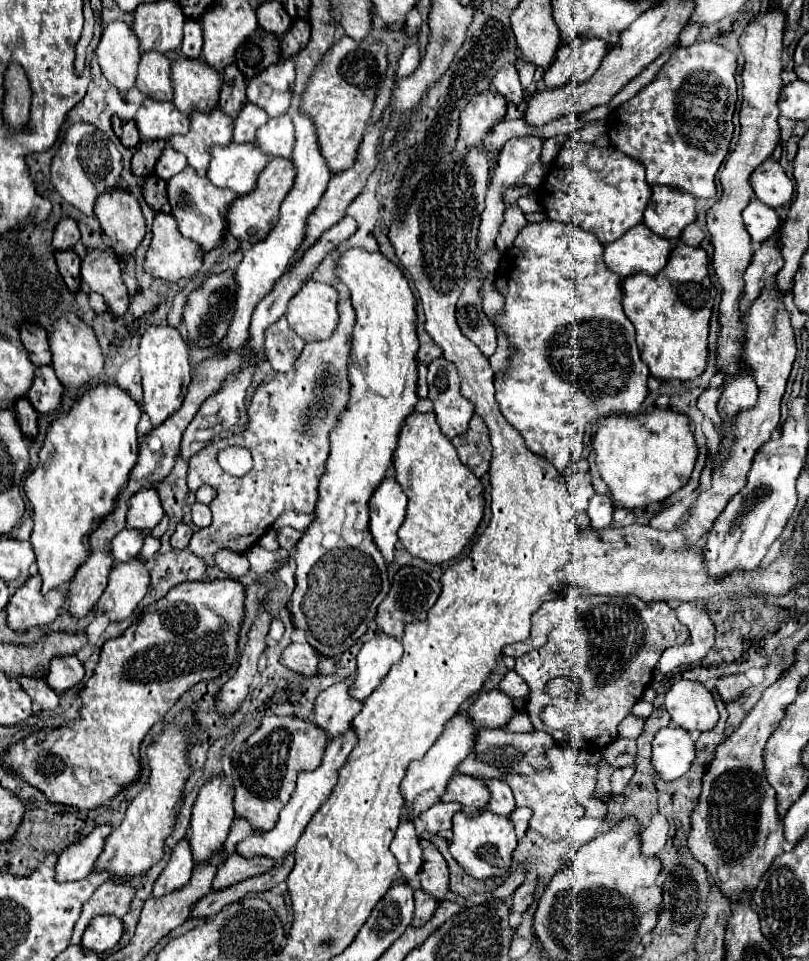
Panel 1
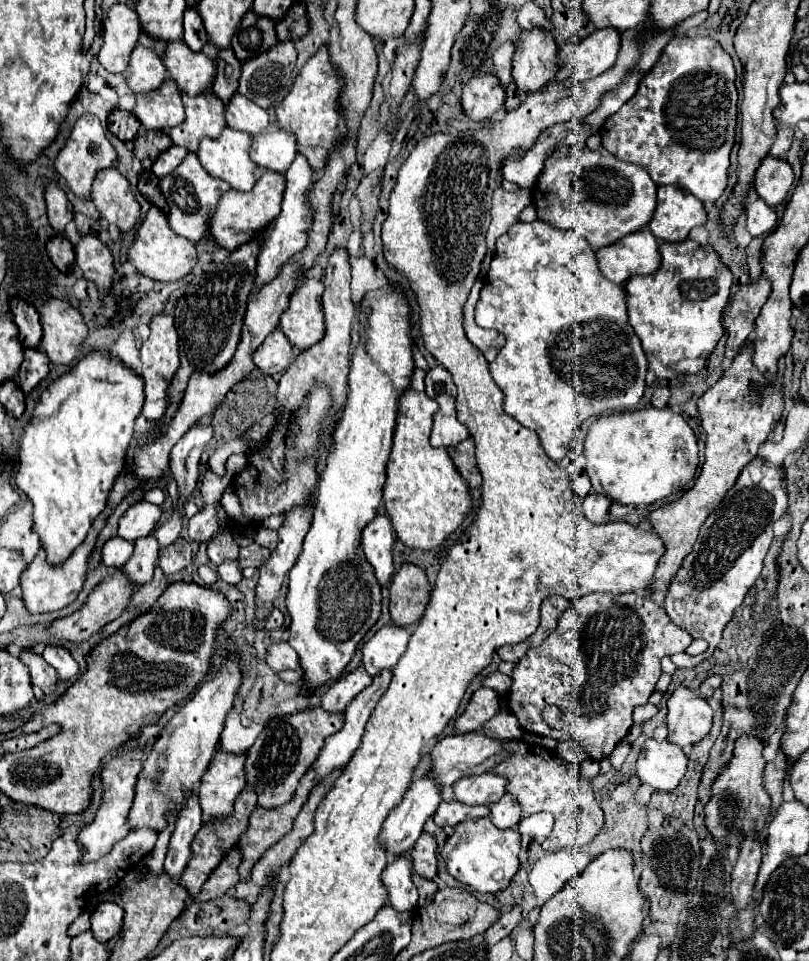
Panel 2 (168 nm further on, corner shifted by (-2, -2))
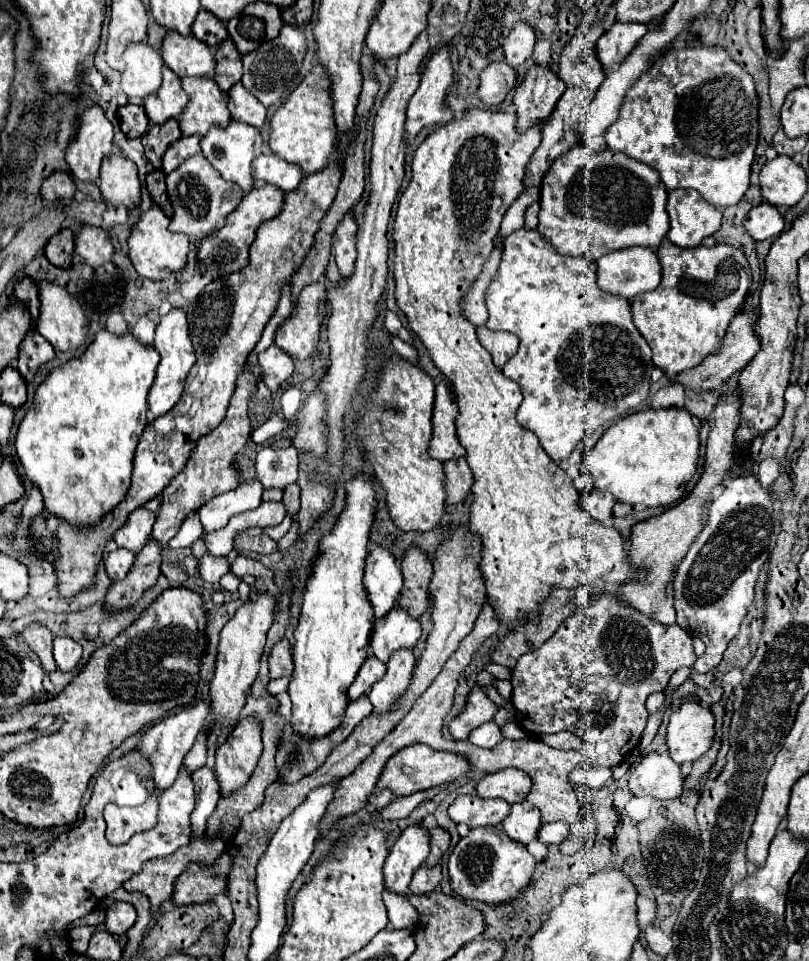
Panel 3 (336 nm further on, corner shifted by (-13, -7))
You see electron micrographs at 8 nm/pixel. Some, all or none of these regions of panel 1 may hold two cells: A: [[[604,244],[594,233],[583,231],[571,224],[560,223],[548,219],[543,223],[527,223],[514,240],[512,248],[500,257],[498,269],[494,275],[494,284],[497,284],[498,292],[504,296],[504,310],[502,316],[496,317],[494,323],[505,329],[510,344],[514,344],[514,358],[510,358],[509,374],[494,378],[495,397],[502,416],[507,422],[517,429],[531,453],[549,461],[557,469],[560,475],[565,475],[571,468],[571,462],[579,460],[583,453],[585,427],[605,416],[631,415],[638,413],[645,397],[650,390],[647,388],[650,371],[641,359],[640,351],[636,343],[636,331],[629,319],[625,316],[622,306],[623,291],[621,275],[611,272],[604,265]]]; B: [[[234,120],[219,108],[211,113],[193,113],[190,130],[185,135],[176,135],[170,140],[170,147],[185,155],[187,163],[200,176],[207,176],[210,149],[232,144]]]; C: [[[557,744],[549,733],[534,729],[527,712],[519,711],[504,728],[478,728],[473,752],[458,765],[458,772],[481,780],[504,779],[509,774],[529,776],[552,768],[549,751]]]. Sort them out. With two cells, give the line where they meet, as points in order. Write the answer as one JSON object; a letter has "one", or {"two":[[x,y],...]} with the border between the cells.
{"A":"one","B":"one","C":{"two":[[503,728],[517,732],[535,731]]}}

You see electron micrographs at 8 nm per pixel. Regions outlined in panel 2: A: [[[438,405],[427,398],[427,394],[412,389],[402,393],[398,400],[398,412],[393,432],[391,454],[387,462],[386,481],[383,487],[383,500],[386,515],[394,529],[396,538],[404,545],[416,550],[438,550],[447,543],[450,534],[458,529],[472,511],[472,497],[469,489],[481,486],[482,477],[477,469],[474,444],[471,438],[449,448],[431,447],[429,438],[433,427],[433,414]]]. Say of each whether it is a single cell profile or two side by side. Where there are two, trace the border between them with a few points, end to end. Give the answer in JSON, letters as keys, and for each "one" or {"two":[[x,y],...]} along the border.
{"A":{"two":[[448,448],[446,453],[454,468],[470,488]]}}

